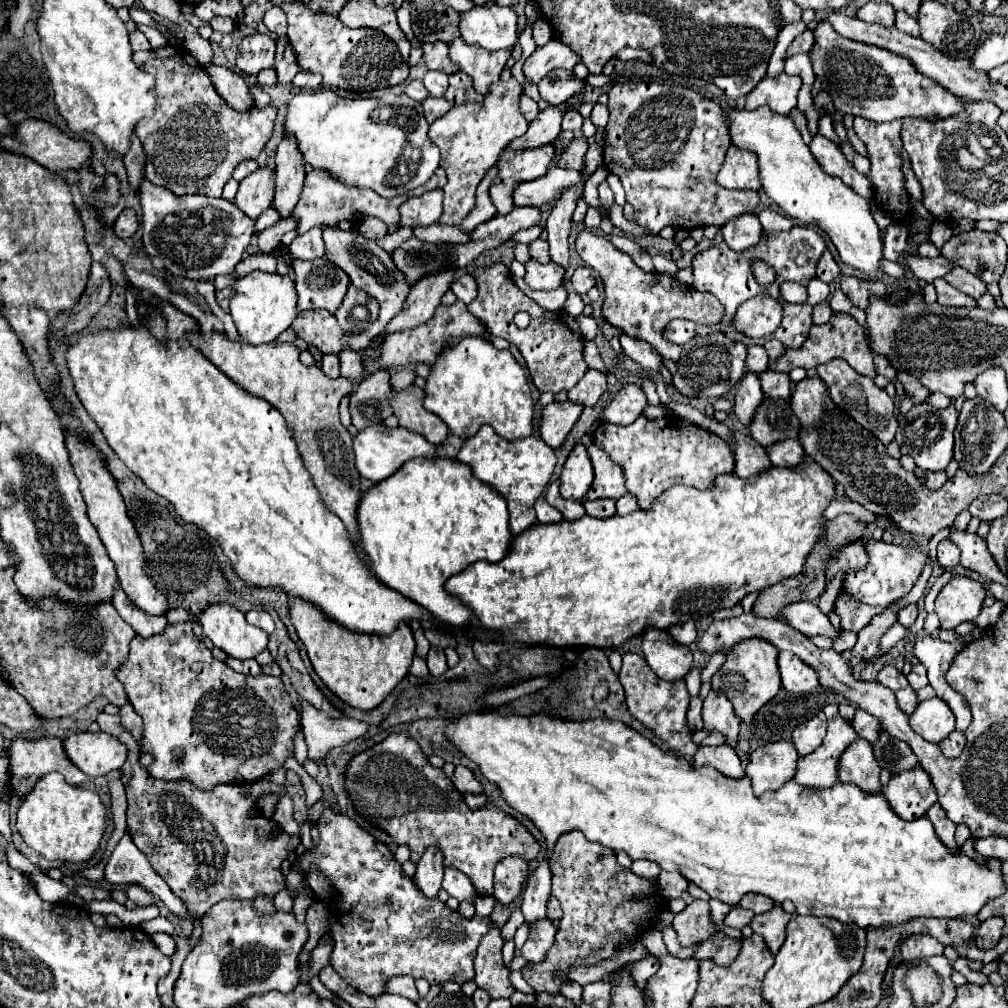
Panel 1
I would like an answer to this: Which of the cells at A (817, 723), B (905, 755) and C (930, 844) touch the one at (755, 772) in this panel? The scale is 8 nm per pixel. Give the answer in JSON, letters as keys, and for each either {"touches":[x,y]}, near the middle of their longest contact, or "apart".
{"A":{"touches":[795,747]},"B":"apart","C":{"touches":[764,791]}}

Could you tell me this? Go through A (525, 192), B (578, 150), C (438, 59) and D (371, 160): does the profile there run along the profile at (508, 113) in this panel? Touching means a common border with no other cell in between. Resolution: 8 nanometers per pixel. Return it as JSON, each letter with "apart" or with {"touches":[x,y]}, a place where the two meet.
{"A":"apart","B":"apart","C":"apart","D":{"touches":[435,144]}}

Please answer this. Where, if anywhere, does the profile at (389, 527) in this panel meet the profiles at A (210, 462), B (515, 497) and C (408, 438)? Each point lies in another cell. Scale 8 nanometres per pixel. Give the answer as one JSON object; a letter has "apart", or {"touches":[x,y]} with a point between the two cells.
{"A":{"touches":[405,595]},"B":{"touches":[491,489]},"C":{"touches":[402,465]}}

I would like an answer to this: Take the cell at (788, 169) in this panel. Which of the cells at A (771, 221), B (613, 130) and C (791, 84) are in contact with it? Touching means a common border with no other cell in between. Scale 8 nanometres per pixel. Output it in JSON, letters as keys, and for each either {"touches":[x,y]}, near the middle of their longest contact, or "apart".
{"A":{"touches":[788,215]},"B":{"touches":[728,128]},"C":{"touches":[768,108]}}

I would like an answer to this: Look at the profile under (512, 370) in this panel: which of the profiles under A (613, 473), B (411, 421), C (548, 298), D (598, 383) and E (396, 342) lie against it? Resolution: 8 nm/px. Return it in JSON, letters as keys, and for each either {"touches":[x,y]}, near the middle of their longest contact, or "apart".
{"A":"apart","B":{"touches":[434,413]},"C":"apart","D":"apart","E":{"touches":[458,343]}}

